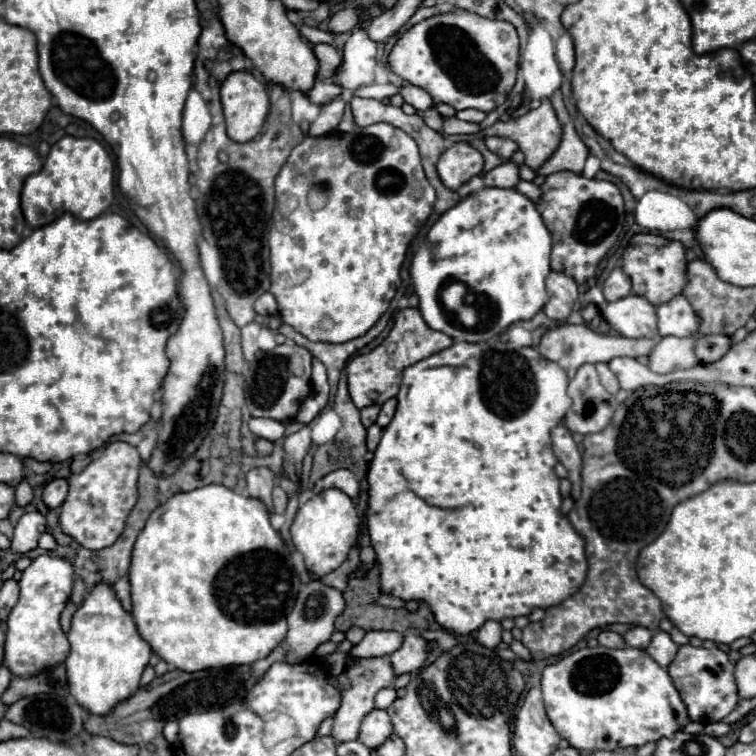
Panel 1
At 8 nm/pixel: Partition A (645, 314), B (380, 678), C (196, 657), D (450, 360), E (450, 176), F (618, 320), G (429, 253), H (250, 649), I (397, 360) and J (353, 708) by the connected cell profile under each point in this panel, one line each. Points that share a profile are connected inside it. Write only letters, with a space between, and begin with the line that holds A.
A F
B J
C H
D
E
G
I

